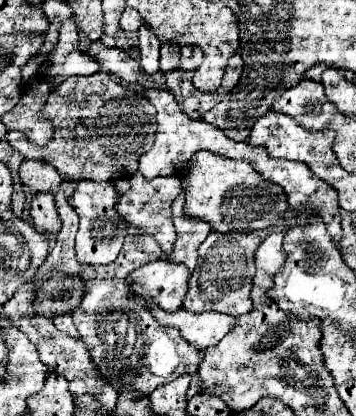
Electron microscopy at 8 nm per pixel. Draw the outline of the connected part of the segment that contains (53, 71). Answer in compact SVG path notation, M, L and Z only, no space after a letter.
M66 19L60 27L58 45L48 53L42 63L38 75L46 75L50 81L50 89L54 91L72 75L92 75L100 69L100 65L86 57L80 45L80 35L74 19Z

